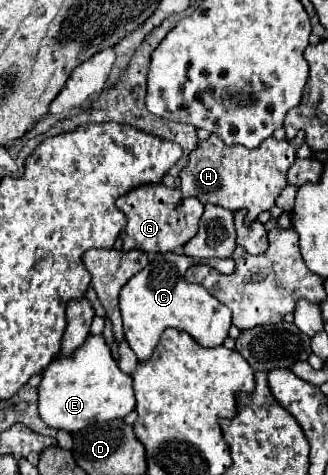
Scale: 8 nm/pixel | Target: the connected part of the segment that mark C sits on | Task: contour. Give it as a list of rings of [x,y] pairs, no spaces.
[[[179,252],[151,254],[149,264],[123,286],[123,298],[119,300],[119,308],[123,314],[125,340],[139,360],[151,358],[163,330],[171,326],[189,332],[205,348],[219,346],[227,338],[231,328],[229,308],[217,302],[217,298],[213,298],[203,286],[189,284],[183,278],[187,268],[197,262],[197,258],[189,258]]]

